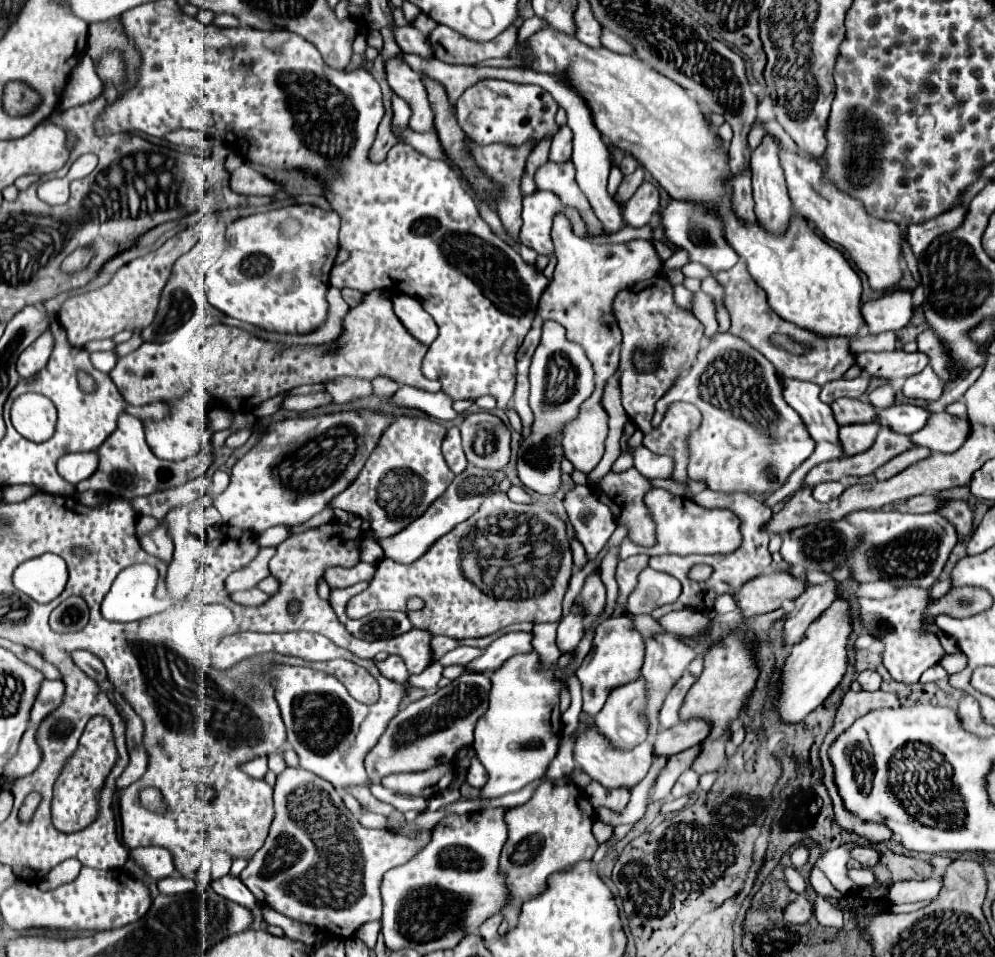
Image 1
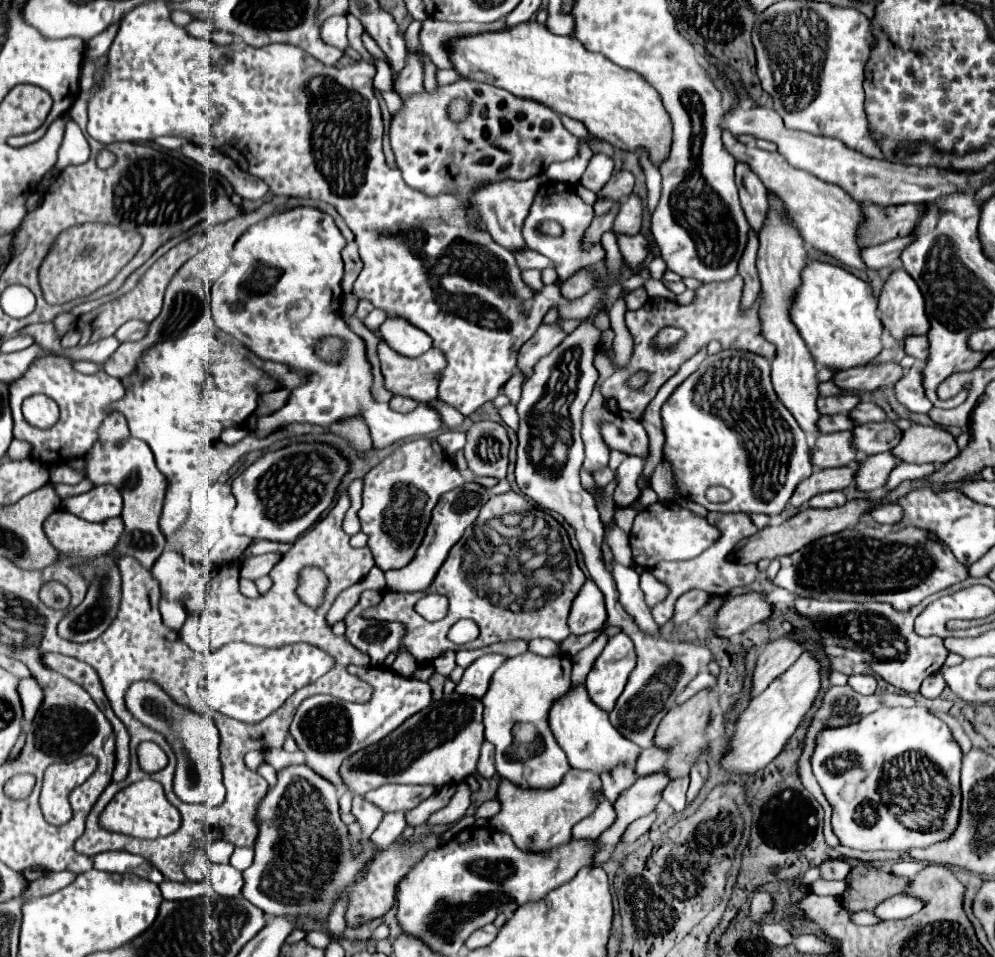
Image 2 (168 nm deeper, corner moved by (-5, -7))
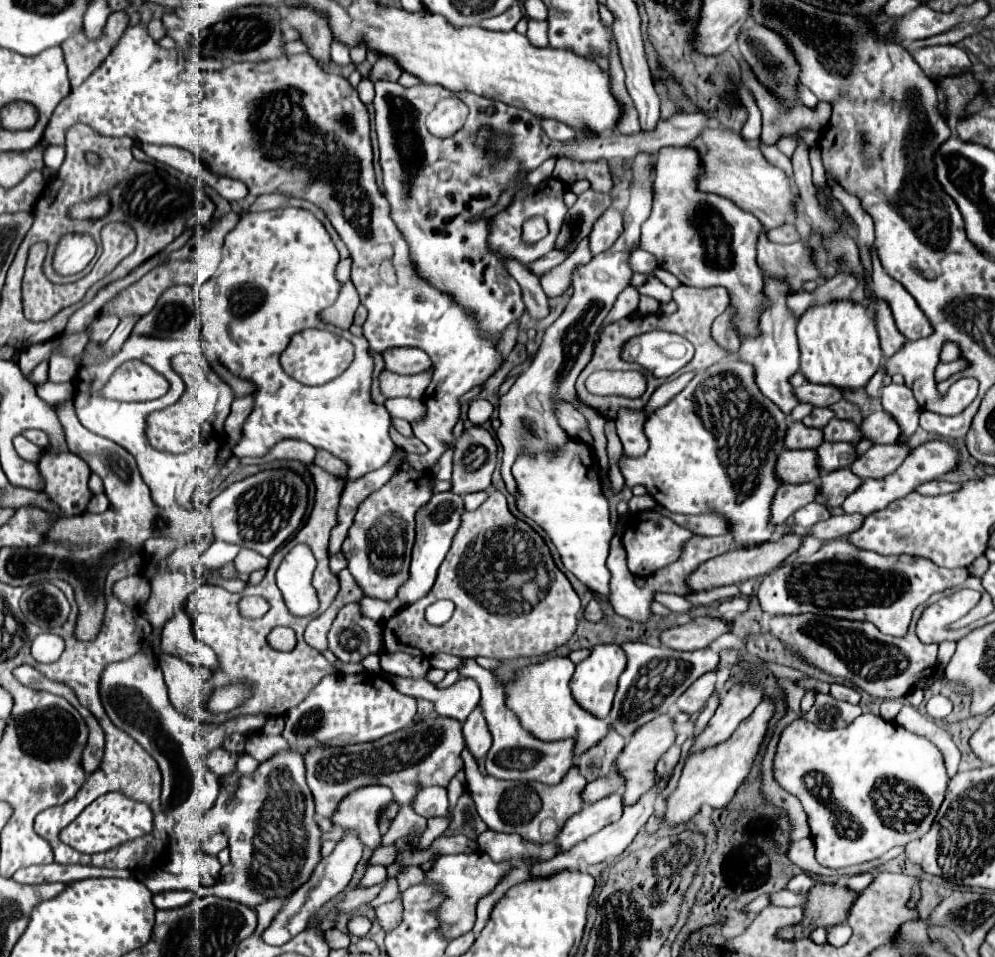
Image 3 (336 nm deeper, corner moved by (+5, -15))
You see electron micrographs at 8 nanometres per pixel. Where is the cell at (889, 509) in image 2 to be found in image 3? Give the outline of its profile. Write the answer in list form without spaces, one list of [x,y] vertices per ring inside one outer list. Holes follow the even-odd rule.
[[[842,514],[842,516],[830,516],[830,520],[824,520],[822,524],[814,524],[810,528],[808,536],[816,536],[822,540],[832,540],[840,536],[848,536],[856,532],[864,522],[862,514]]]

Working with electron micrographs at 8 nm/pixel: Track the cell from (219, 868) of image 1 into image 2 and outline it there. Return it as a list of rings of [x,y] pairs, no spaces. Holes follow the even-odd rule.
[[[218,840],[218,842],[214,842],[214,844],[210,846],[210,852],[208,852],[208,854],[210,854],[210,860],[212,860],[212,862],[216,862],[216,864],[228,864],[232,852],[234,852],[234,846],[232,846],[230,842]]]

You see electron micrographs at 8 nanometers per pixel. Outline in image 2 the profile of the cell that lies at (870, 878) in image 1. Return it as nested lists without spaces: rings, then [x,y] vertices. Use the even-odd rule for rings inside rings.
[[[816,880],[808,886],[808,892],[820,896],[840,896],[848,888],[846,880]]]

